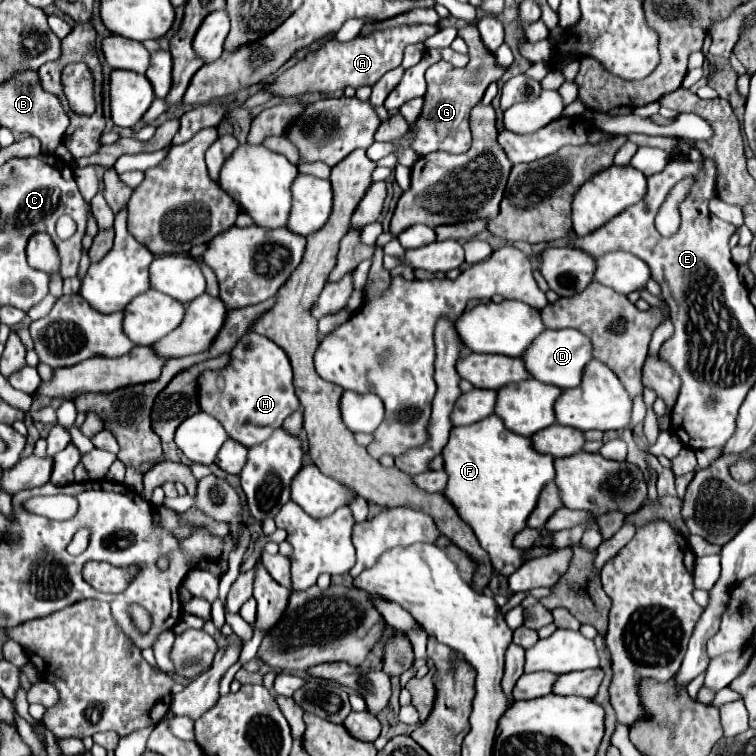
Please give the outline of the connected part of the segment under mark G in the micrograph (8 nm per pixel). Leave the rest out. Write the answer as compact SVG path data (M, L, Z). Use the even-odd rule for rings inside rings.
M466 26L458 30L458 36L464 38L464 42L468 44L470 62L464 68L454 68L448 62L436 62L426 70L428 90L424 94L424 108L420 112L420 118L412 124L414 130L412 150L416 150L416 154L420 156L436 150L444 150L452 154L462 154L464 150L468 150L472 142L472 134L468 126L470 110L482 100L488 84L498 82L504 74L504 70L498 68L494 54L488 52L488 48L482 44L476 26Z

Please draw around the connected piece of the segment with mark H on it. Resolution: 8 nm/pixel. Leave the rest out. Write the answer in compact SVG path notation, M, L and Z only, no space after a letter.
M246 332L228 352L230 362L222 370L204 370L196 378L198 404L202 412L214 416L228 436L244 446L264 442L272 430L300 408L292 386L292 366L286 352L270 338Z

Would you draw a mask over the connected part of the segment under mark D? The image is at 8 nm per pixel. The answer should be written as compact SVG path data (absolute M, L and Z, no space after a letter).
M544 330L540 334L540 338L536 338L532 342L532 346L528 346L522 360L532 378L536 378L544 384L558 386L562 390L576 388L576 386L580 386L582 368L592 360L592 344L578 330Z

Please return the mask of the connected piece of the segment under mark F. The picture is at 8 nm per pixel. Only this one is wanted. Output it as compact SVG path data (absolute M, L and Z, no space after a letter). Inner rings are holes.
M496 414L470 426L452 428L442 458L448 474L448 482L442 492L444 498L474 530L478 544L490 554L494 570L508 578L524 564L526 550L514 548L512 540L526 526L526 518L544 484L554 480L554 458L550 454L536 452L530 438L510 432Z

